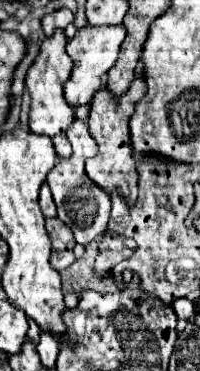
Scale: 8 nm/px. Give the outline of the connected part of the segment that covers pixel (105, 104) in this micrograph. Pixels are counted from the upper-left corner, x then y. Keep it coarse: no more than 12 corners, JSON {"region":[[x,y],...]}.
{"region":[[142,73],[122,99],[102,85],[88,117],[98,155],[86,173],[130,203],[138,173],[128,119],[146,93]]}

